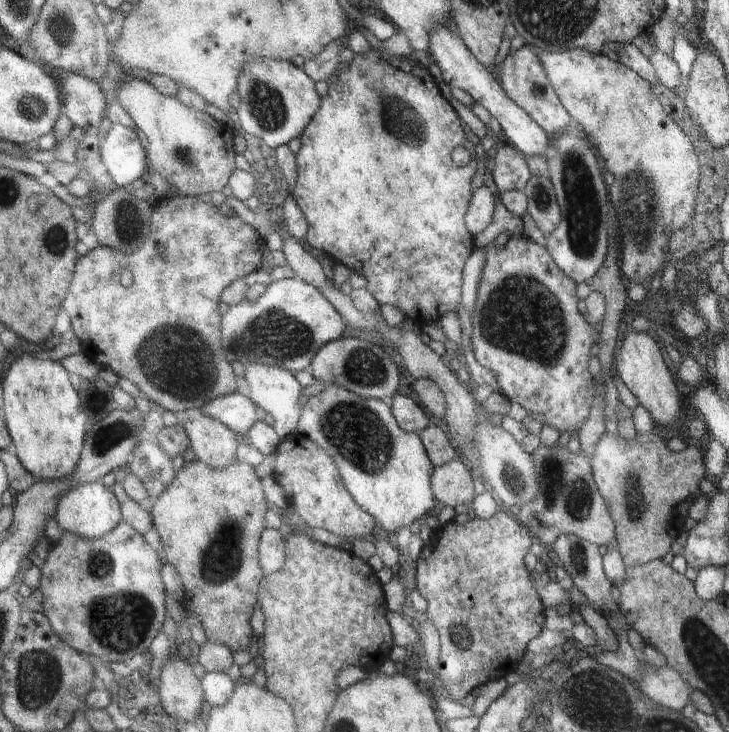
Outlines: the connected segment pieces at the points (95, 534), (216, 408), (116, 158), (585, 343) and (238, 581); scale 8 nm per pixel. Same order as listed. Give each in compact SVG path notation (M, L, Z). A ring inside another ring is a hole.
M102 482L86 483L77 486L62 497L57 521L64 532L76 533L91 539L101 539L118 528L125 520L121 500L114 489L106 488Z
M230 393L208 404L208 414L244 436L257 421L256 404L241 393Z
M112 125L102 152L118 187L130 188L132 182L151 170L148 150L132 127Z
M525 234L520 237L513 237L510 240L510 244L496 249L494 244L486 247L487 261L485 266L485 272L483 273L483 281L480 285L477 301L475 304L475 311L472 318L472 339L471 345L473 348L475 359L478 364L486 370L491 370L493 374L498 378L498 384L502 388L502 392L506 395L511 402L518 402L522 408L525 408L529 414L543 417L544 425L552 426L560 430L561 434L568 430L573 429L574 433L578 433L584 421L592 413L593 406L595 404L595 398L597 398L597 384L592 382L592 376L588 372L588 360L590 360L590 348L592 344L599 340L599 334L596 334L596 330L582 318L582 314L578 312L576 308L576 284L574 281L559 267L556 260L549 253L549 250L535 243L532 239L528 238Z
M196 460L179 471L175 481L165 493L153 502L155 526L160 532L168 562L174 564L184 576L188 588L188 604L198 616L208 640L224 645L230 652L248 652L252 636L250 617L256 604L258 584L262 580L262 567L258 564L258 540L264 530L266 500L257 472L247 463L234 460L226 468L215 469Z

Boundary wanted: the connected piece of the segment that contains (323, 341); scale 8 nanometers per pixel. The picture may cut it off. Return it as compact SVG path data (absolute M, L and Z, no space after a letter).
M300 278L273 281L256 301L232 304L222 317L222 350L232 362L259 364L298 372L330 341L342 336L346 324L333 303L314 285Z

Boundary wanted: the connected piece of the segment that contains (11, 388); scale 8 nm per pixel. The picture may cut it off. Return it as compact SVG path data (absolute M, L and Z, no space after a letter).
M25 354L12 364L4 382L5 420L11 430L16 452L24 466L38 481L49 483L72 476L79 467L82 451L89 436L90 420L88 413L82 408L81 394L74 384L68 370L62 362L37 358L36 354Z

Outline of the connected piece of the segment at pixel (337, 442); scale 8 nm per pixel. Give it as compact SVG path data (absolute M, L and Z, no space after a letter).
M327 385L320 395L312 396L308 404L302 406L298 431L332 457L349 493L361 505L362 510L378 519L383 531L393 539L400 526L410 528L414 520L426 516L436 506L432 487L433 462L428 460L427 450L422 446L418 433L407 433L398 422L394 422L390 408L384 401L363 397L337 385Z

